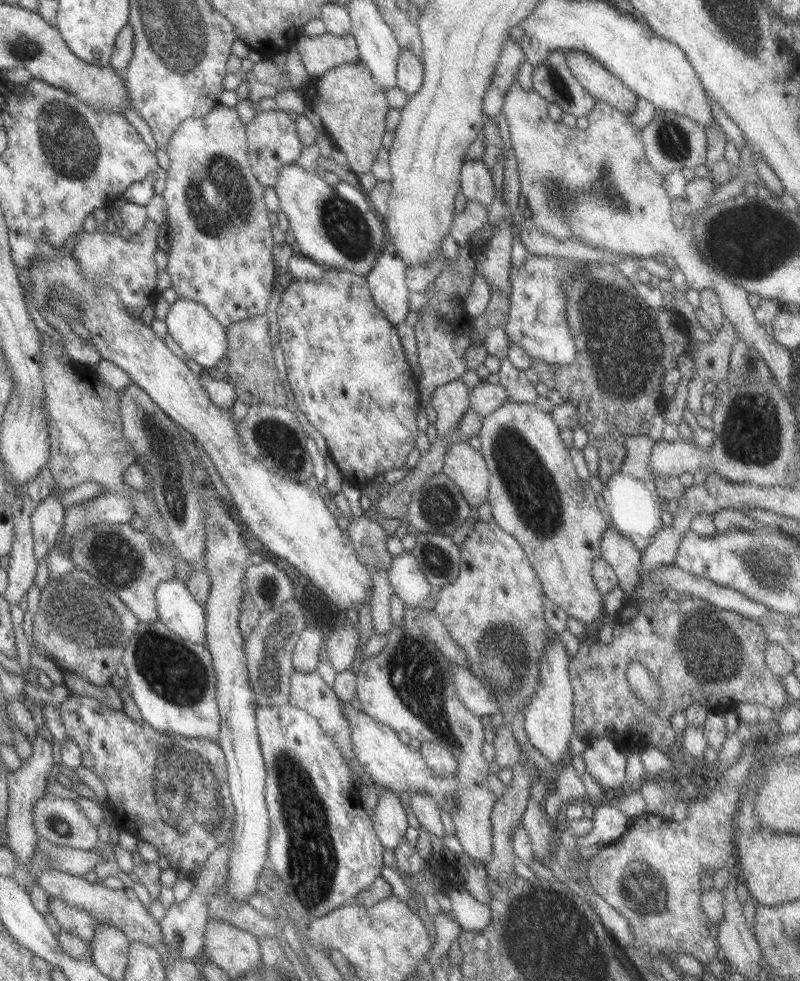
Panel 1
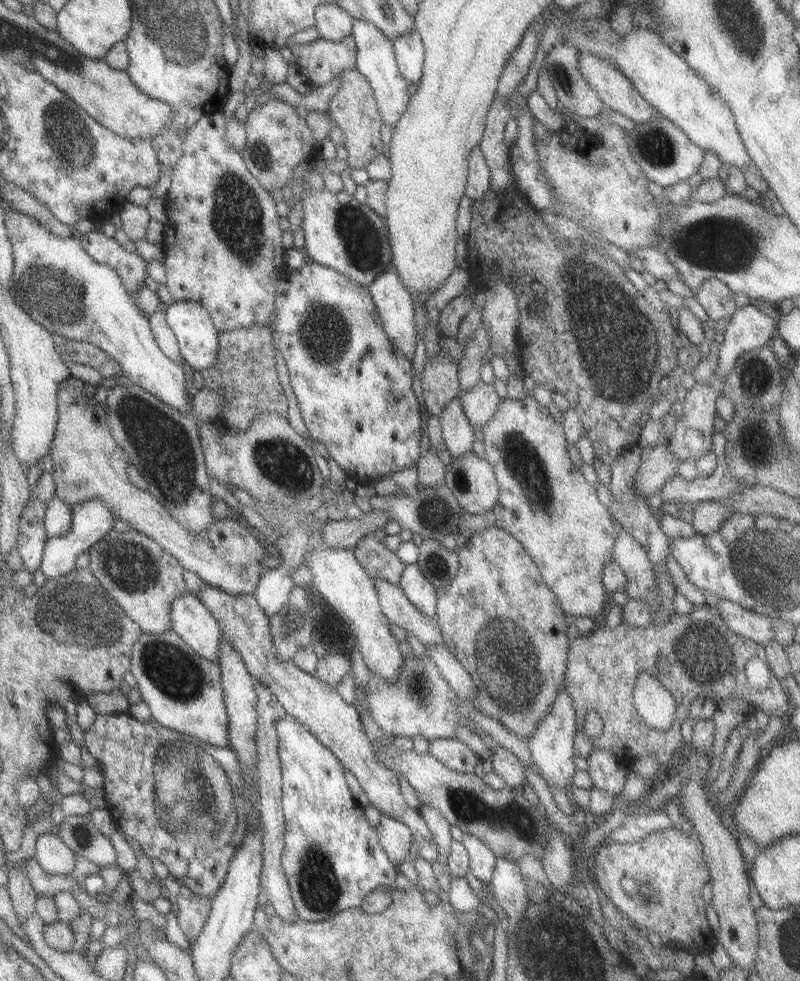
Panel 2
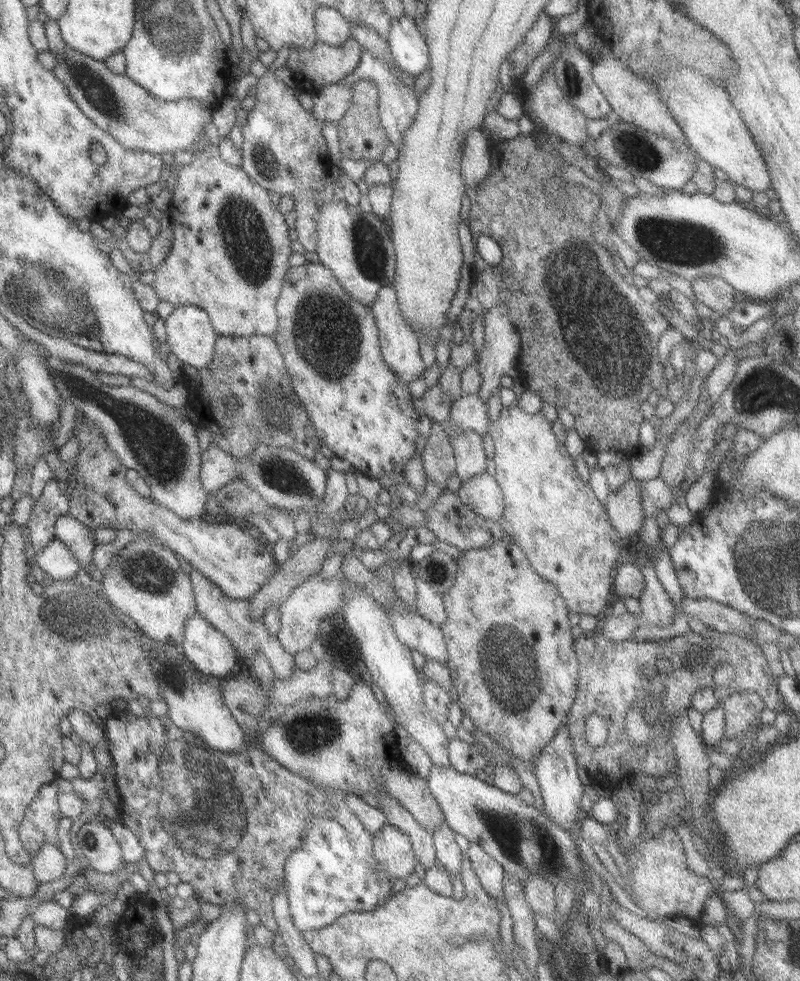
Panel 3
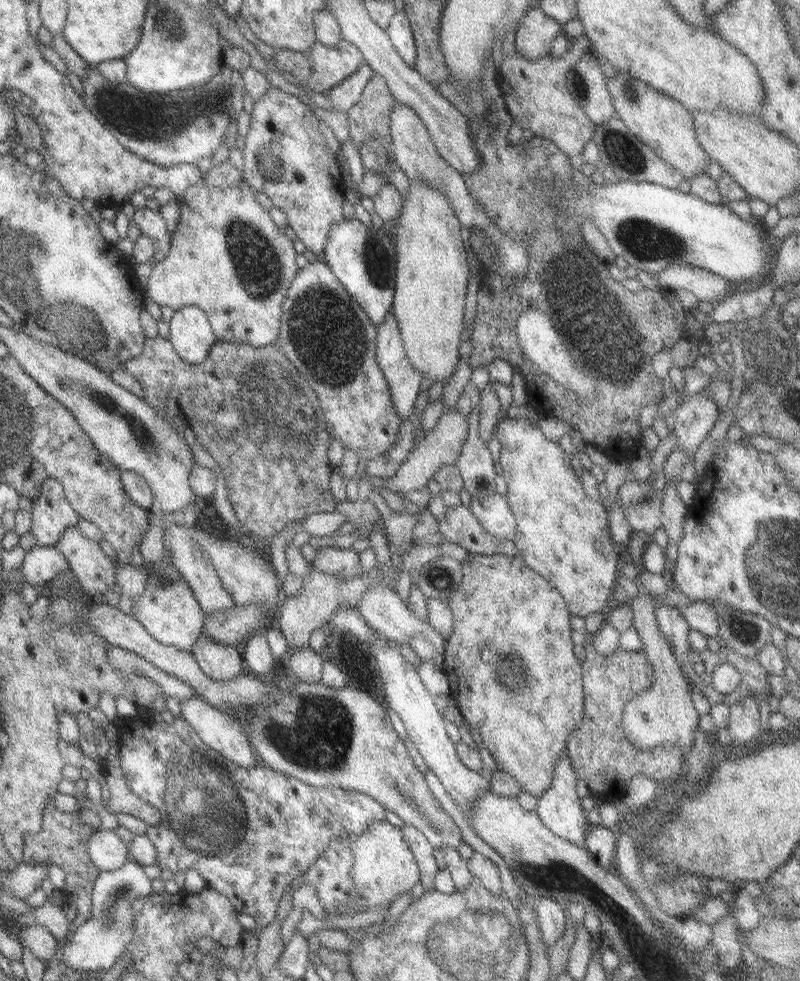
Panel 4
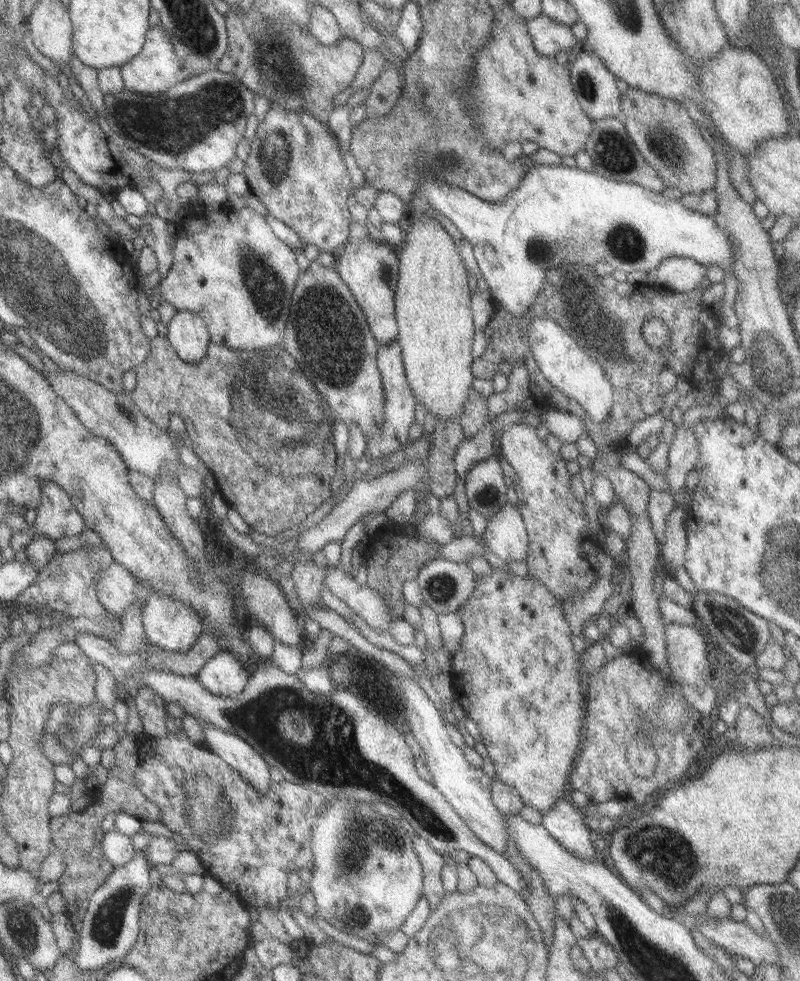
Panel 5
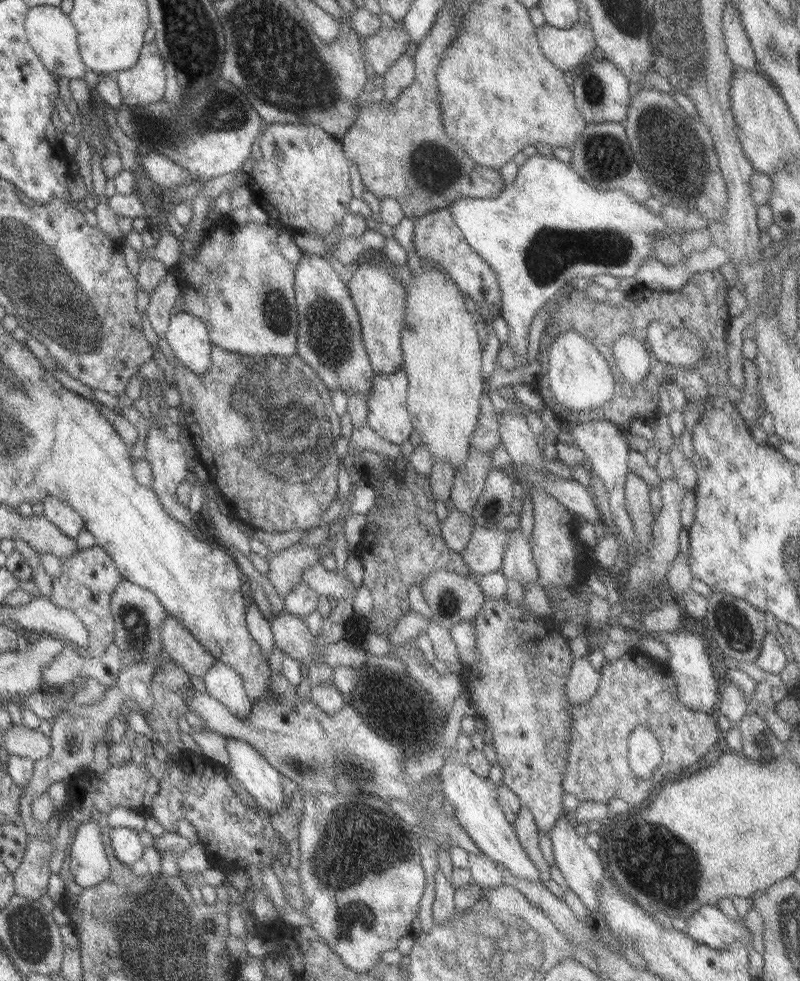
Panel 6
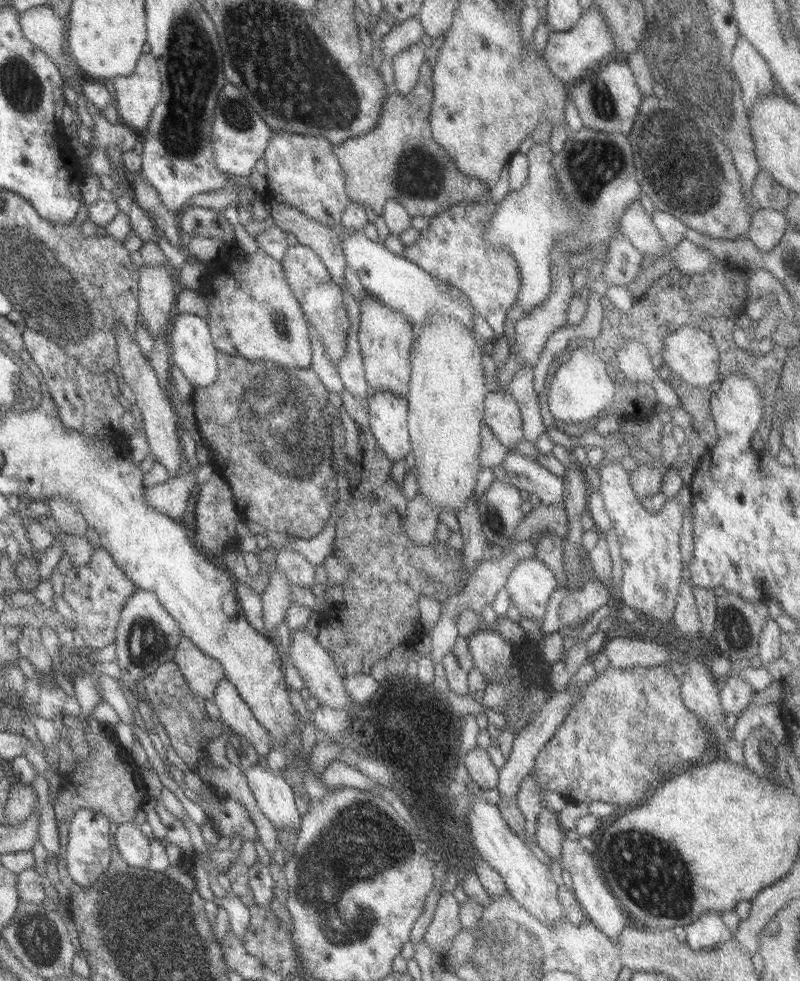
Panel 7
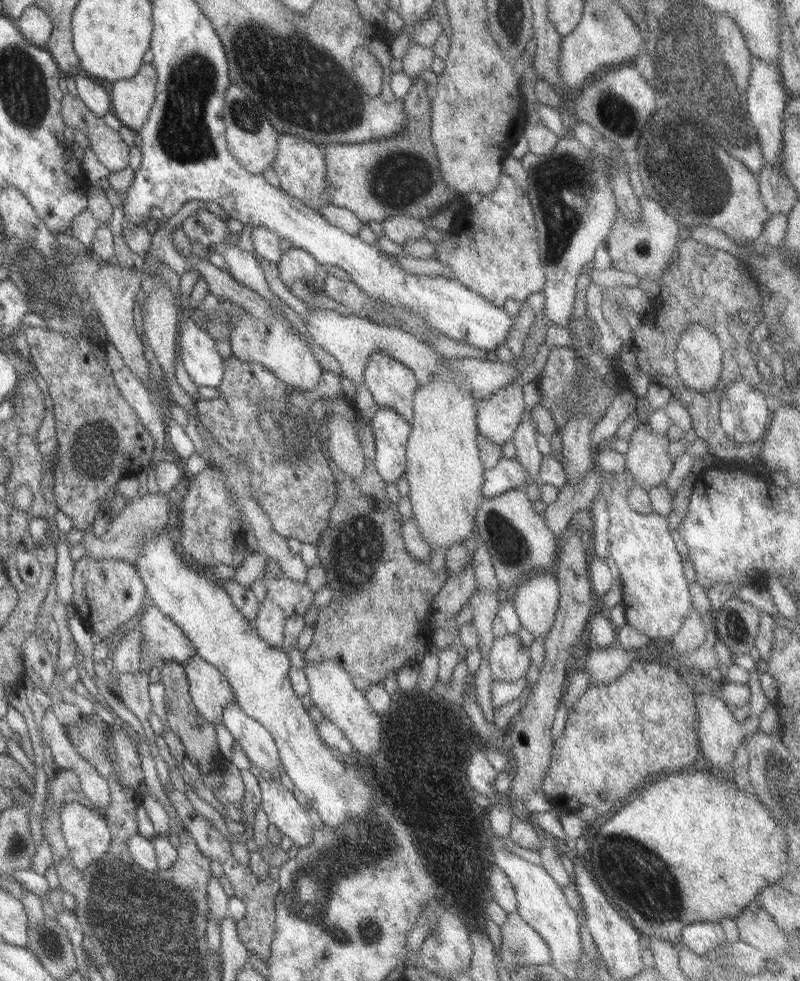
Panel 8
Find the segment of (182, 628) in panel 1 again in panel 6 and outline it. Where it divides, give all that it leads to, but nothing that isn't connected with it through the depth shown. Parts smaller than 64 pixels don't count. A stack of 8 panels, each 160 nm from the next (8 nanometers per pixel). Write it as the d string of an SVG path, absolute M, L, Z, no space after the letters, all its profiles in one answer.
M213 662L207 673L203 675L206 694L223 705L233 717L247 719L251 703L243 689L241 678L229 667Z

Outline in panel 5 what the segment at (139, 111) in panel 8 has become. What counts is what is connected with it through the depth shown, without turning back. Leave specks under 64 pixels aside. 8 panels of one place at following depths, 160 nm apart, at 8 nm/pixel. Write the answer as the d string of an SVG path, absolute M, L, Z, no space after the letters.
M159 26L149 27L144 36L141 50L119 67L122 88L137 94L160 94L166 88L189 78L190 68L186 62L179 61L173 52L169 37L161 32Z

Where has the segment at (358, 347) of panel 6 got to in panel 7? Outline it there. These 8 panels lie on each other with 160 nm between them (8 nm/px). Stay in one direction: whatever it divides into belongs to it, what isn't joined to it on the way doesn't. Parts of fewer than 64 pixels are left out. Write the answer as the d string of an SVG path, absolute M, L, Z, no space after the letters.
M297 243L287 248L280 264L285 282L299 303L305 322L319 333L326 355L335 365L344 355L345 337L349 330L340 288L330 279L325 265L319 261L319 258L308 247L301 244Z

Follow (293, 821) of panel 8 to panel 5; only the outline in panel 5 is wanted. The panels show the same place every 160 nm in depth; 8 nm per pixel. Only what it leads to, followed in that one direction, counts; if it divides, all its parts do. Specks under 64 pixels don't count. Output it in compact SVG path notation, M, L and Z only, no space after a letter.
M197 721L197 724L201 726L205 747L237 772L259 795L265 795L272 783L269 779L270 766L265 759L235 734L227 734L203 721Z

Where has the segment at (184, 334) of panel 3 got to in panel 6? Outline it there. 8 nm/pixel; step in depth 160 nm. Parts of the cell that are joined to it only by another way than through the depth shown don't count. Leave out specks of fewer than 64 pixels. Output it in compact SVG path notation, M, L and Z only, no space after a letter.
M188 313L171 316L164 338L174 358L187 372L203 374L211 366L210 348L203 322Z

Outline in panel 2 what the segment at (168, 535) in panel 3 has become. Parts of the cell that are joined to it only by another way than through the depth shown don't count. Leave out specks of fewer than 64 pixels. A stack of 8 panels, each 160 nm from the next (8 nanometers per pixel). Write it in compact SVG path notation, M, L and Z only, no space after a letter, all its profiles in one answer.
M64 380L57 391L57 422L53 439L48 450L48 456L53 462L52 479L55 487L55 496L61 499L67 506L83 504L86 500L96 498L100 500L113 515L115 521L119 520L129 525L130 529L147 538L153 539L166 553L169 553L183 569L195 573L205 585L219 589L225 594L252 595L258 578L262 572L268 570L262 565L262 560L267 555L266 550L259 545L253 537L251 529L235 517L216 518L209 526L206 526L199 534L188 533L146 490L139 490L128 479L126 469L128 466L127 455L122 448L116 445L110 435L105 422L105 406L94 403L91 396L87 397L77 391Z

